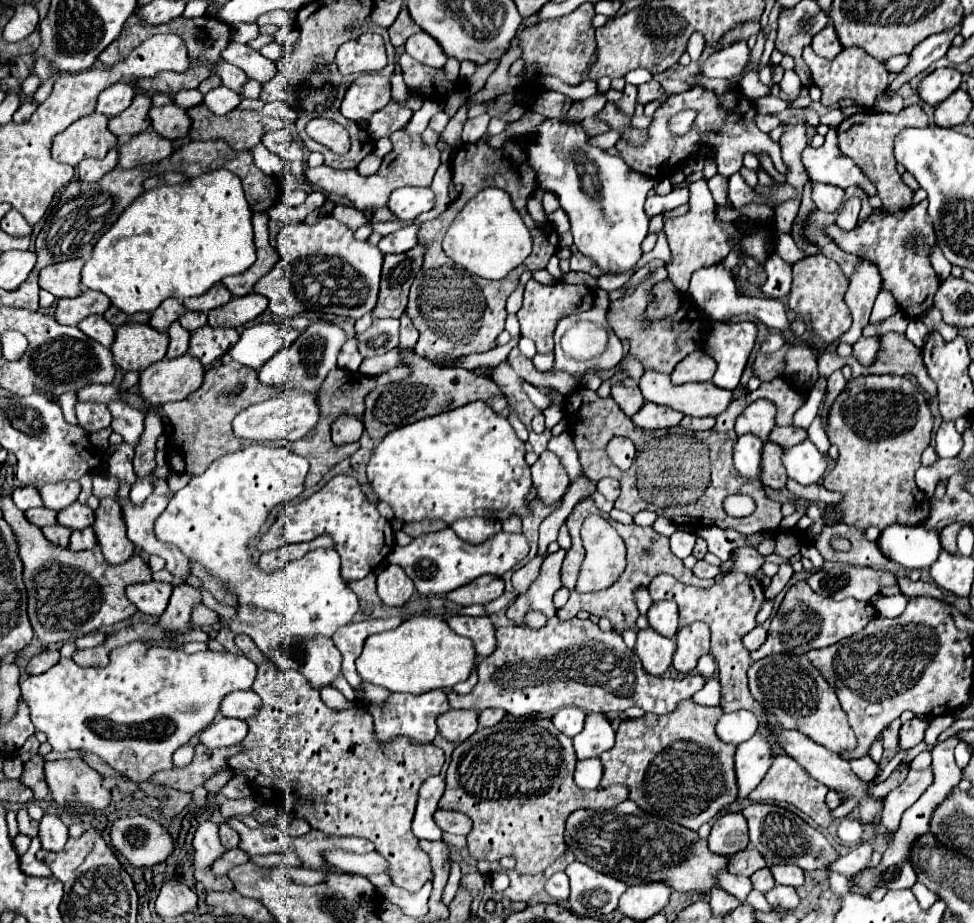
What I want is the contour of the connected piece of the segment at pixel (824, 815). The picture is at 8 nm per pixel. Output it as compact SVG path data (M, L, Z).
M780 754L772 760L772 766L770 766L768 774L764 776L764 780L750 794L750 802L774 805L779 802L794 804L798 810L806 812L806 815L822 828L828 828L835 821L831 817L831 810L824 802L828 791L829 788L826 785L814 780L794 758L790 758L788 754Z

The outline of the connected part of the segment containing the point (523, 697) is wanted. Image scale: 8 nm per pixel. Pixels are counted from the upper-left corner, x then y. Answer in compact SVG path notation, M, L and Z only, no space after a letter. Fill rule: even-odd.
M552 618L544 628L534 630L528 626L508 626L496 630L496 650L484 658L478 664L478 684L468 694L448 694L448 702L452 708L472 708L472 710L484 710L484 708L502 708L508 714L520 718L520 716L538 716L542 712L560 710L564 706L578 706L586 712L624 712L626 708L638 706L644 712L652 714L670 714L676 710L676 706L682 700L692 698L702 686L704 678L698 674L686 676L684 680L672 680L662 676L646 674L642 668L640 658L630 652L624 646L622 636L616 632L602 632L594 622L572 618L566 622L560 622L558 618Z

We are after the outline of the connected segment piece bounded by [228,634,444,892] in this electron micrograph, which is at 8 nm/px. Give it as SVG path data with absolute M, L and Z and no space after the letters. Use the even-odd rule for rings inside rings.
M238 634L236 646L244 652L244 656L252 658L258 666L258 676L252 690L262 698L264 706L260 714L248 718L248 738L244 738L242 746L246 752L228 758L230 768L254 768L260 776L254 780L260 794L264 794L264 786L272 790L290 792L285 796L285 803L281 808L287 812L294 811L296 816L306 818L312 828L322 830L332 836L360 836L374 842L376 850L388 860L390 864L390 878L396 886L418 892L424 882L432 880L430 858L418 846L418 838L412 834L410 824L416 810L418 790L426 778L440 774L444 766L444 752L434 744L416 744L408 738L394 738L388 744L380 744L374 732L374 720L364 710L330 710L322 700L318 690L308 686L308 680L296 670L280 670L272 660L268 660L252 638ZM295 798L320 798L320 806L308 810L291 809Z

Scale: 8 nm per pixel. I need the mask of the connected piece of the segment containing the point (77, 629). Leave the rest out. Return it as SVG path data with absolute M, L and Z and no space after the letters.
M4 496L2 506L4 506L4 520L12 526L12 530L18 536L18 542L20 542L20 558L24 562L24 584L26 584L26 590L28 590L28 616L30 616L30 624L32 624L32 628L34 628L34 632L36 632L36 636L40 638L42 644L72 642L72 640L76 640L84 634L96 632L102 626L112 626L112 624L122 622L122 620L136 614L136 606L126 598L124 590L126 590L128 584L152 580L152 570L148 568L148 564L140 556L134 554L128 562L112 566L104 560L98 546L94 546L92 550L72 552L70 548L62 548L62 546L48 542L44 538L42 530L32 526L24 518L24 512L18 510L8 496Z

